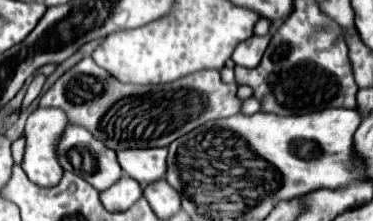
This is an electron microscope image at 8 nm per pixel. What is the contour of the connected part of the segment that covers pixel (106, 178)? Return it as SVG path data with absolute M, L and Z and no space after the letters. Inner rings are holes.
M67 125L63 139L57 147L57 155L59 155L59 163L65 171L73 171L79 177L83 177L89 185L93 185L97 191L105 191L109 189L113 183L117 183L123 177L123 169L117 161L117 153L109 147L105 147L101 141L97 141L87 129L79 127L79 125Z

